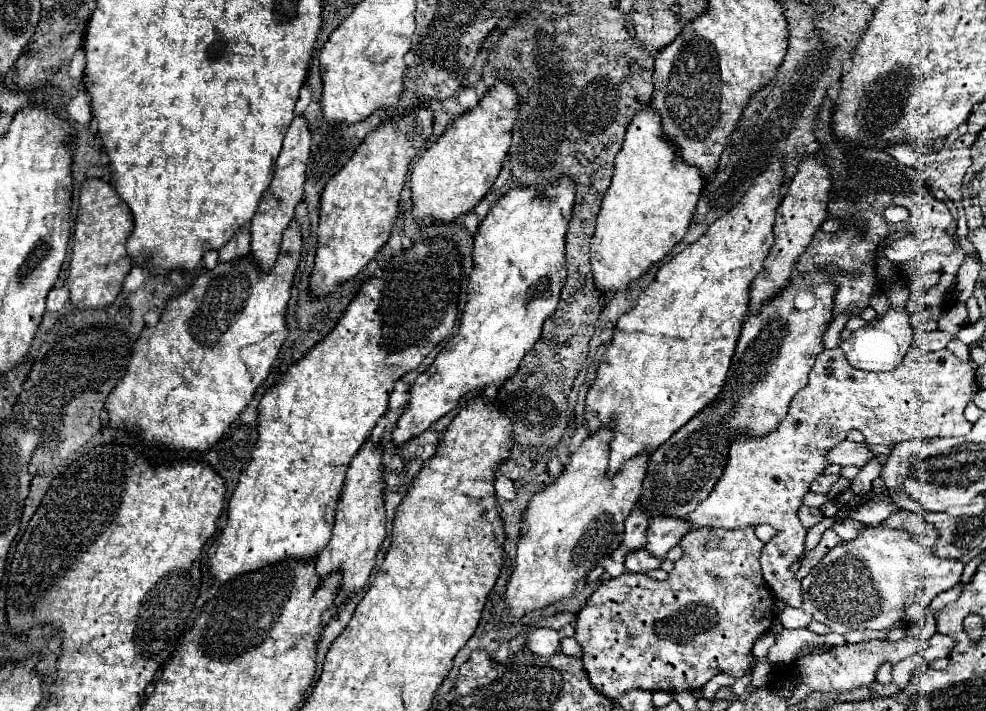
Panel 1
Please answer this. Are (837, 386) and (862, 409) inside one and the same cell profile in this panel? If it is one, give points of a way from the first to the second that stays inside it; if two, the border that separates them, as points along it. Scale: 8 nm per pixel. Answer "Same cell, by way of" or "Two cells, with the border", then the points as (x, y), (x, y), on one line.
Same cell, by way of (854, 403), (861, 409)

